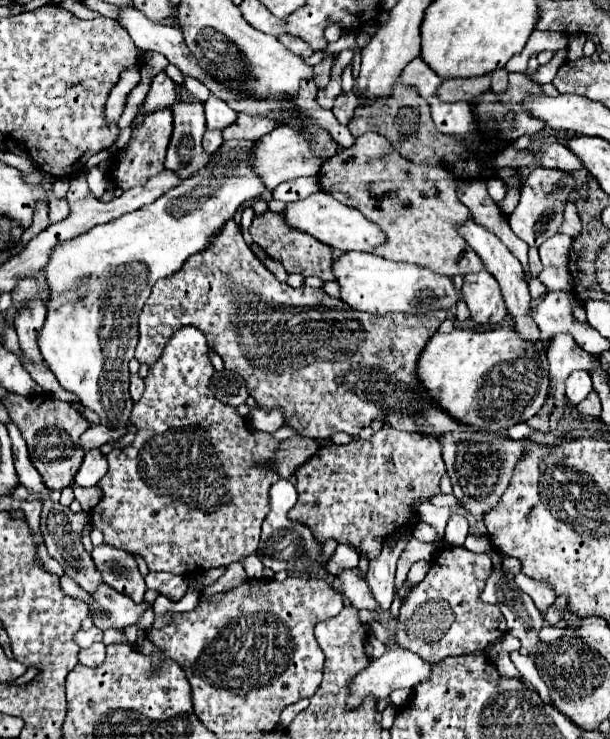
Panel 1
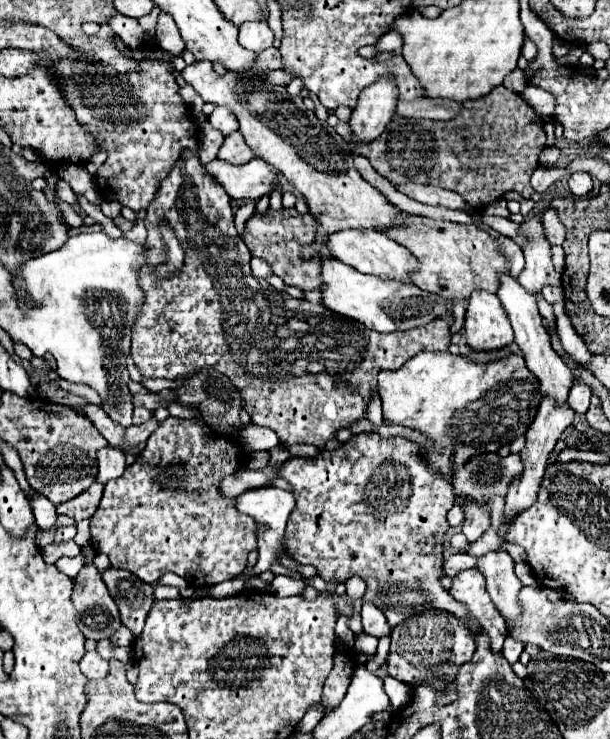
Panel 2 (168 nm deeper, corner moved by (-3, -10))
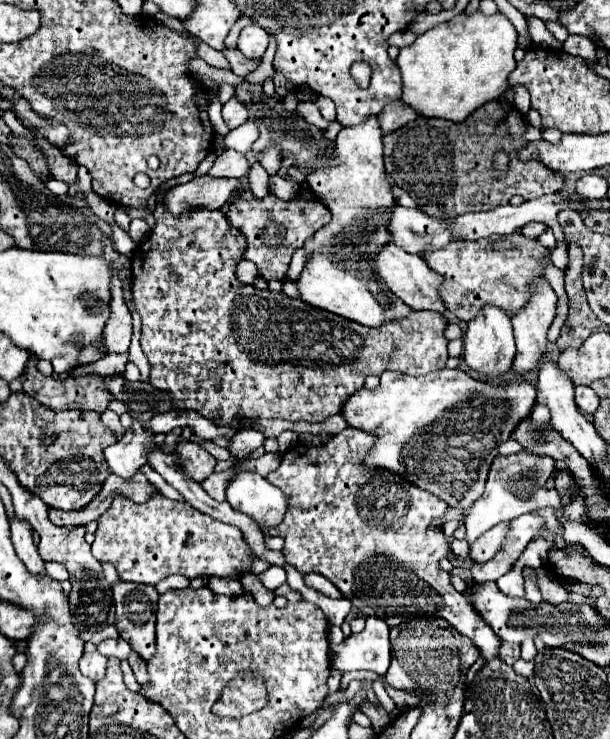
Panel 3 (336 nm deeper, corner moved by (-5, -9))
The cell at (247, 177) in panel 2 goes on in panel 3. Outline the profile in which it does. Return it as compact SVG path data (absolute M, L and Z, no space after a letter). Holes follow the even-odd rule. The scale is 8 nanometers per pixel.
M202 174L186 184L174 186L166 192L166 206L172 214L182 214L188 208L218 210L242 188L240 178L212 178Z

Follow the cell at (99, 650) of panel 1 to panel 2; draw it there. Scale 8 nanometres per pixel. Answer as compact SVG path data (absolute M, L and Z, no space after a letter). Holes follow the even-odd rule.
M88 651L80 661L80 669L88 679L102 679L108 675L108 661L104 661L98 651Z

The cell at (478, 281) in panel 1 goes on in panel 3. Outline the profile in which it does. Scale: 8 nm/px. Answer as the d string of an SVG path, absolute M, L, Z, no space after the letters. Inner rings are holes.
M484 306L480 314L468 322L468 330L464 338L466 364L482 374L498 376L498 374L504 374L512 366L514 356L516 356L516 346L514 346L510 314L504 314L504 310L498 310L496 306Z

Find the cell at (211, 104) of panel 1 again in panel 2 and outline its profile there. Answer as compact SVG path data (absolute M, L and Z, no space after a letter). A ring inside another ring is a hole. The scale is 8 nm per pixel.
M216 107L208 121L210 121L218 131L222 131L224 135L230 135L230 133L238 131L238 121L236 121L234 113L232 113L230 109L226 109L226 107Z

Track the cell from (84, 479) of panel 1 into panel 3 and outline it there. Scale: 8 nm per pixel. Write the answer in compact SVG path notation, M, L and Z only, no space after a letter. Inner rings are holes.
M132 414L132 426L126 430L124 438L104 450L110 472L120 478L132 478L142 464L146 464L146 452L156 448L152 444L152 434L142 428L140 418Z

